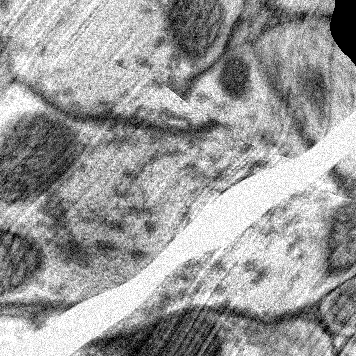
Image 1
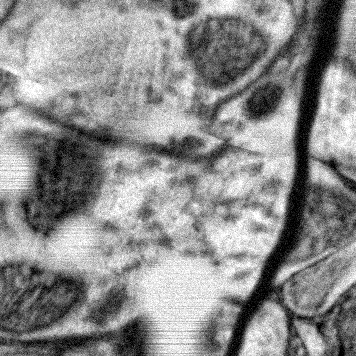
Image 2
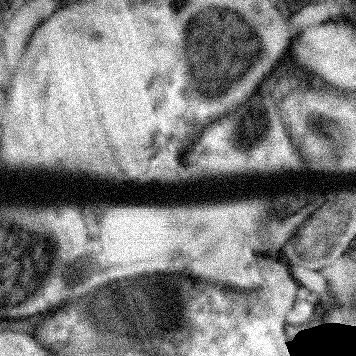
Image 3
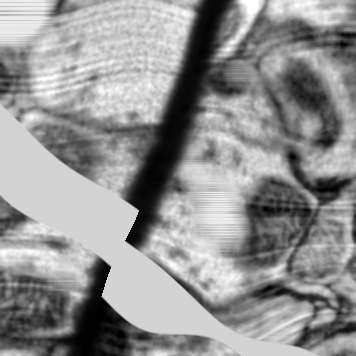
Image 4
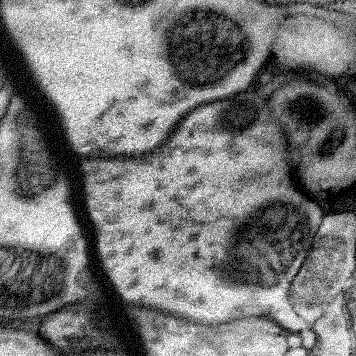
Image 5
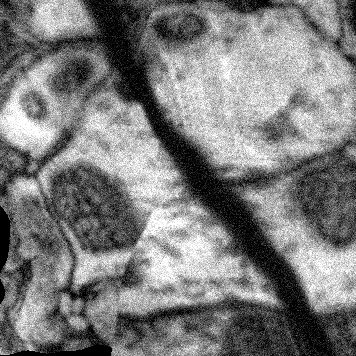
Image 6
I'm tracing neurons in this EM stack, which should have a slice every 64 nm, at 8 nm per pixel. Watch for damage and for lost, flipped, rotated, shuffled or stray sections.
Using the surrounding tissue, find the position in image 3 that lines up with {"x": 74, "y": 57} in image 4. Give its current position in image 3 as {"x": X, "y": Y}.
{"x": 38, "y": 135}

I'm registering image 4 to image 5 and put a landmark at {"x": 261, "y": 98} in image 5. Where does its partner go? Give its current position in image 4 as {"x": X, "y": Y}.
{"x": 245, "y": 69}

